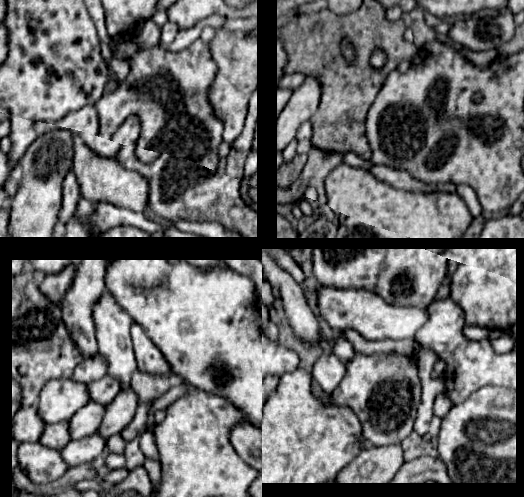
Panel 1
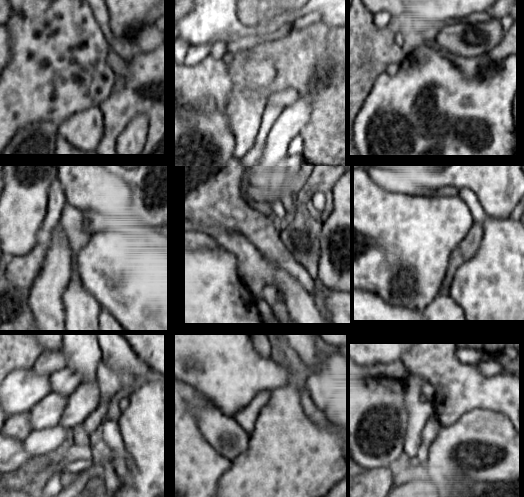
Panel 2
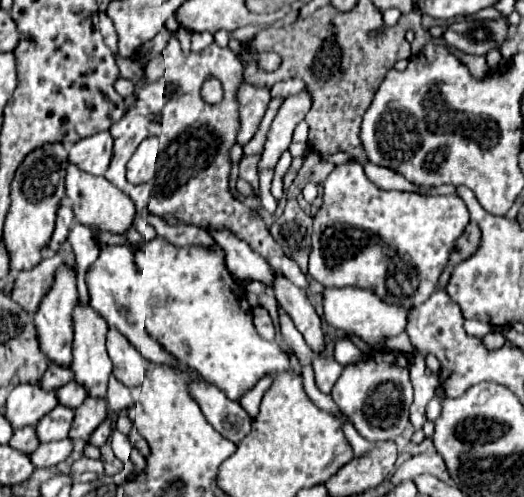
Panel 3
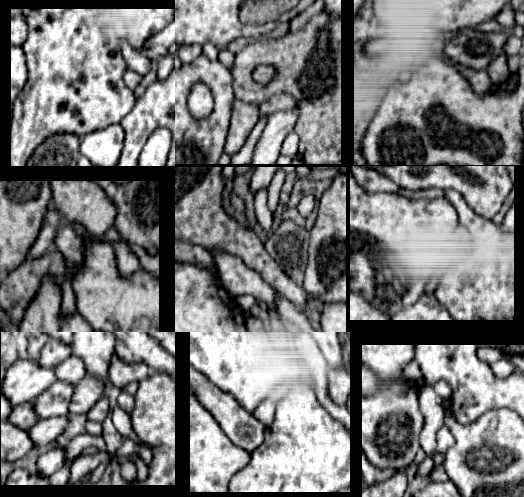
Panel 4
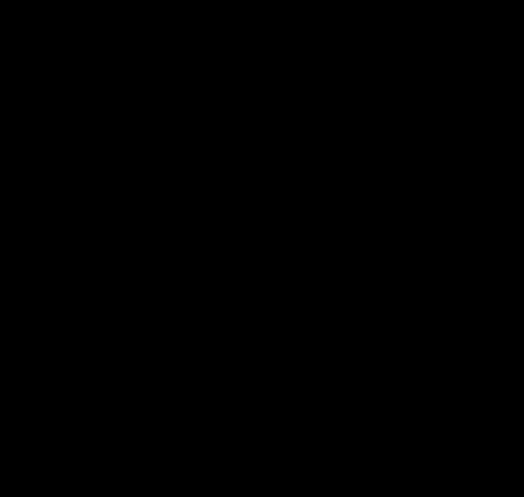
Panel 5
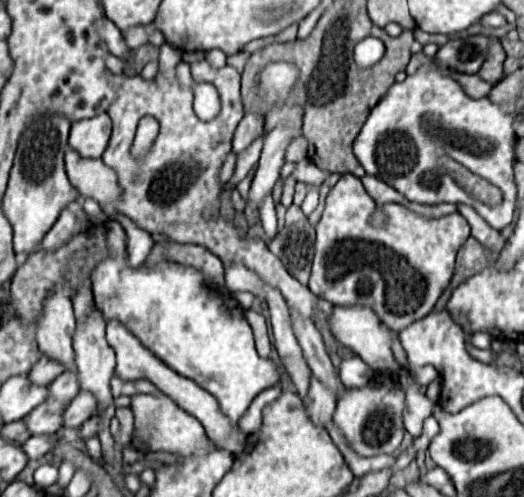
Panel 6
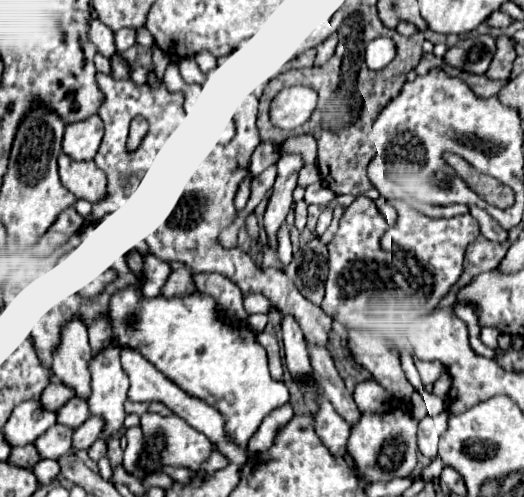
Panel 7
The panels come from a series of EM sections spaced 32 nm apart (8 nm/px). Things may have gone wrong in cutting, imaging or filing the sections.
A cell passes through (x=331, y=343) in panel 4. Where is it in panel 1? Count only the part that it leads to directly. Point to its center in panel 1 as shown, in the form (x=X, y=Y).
(x=300, y=313)

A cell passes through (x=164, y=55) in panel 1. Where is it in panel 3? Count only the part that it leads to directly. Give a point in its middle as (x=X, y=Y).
(x=187, y=178)

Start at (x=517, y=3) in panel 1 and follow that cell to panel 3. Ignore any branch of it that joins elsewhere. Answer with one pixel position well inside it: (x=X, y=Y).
(x=506, y=6)

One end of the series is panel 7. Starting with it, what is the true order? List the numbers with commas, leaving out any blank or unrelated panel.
7, 6, 4, 3, 2, 1

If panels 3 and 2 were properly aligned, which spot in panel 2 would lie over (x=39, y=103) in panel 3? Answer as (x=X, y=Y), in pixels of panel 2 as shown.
(x=29, y=77)

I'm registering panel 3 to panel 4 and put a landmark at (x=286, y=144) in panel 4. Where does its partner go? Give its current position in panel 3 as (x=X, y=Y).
(x=296, y=133)

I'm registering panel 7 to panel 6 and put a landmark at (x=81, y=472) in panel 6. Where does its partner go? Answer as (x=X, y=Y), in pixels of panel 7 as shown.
(x=92, y=492)

